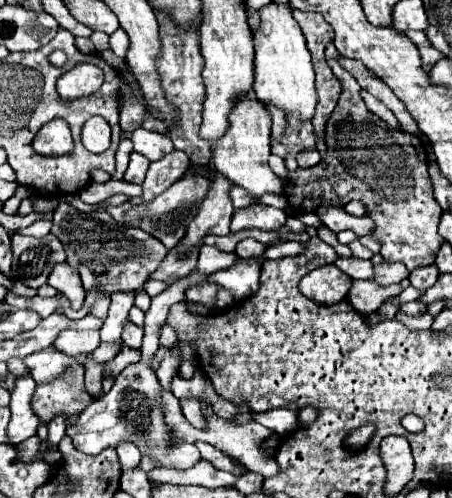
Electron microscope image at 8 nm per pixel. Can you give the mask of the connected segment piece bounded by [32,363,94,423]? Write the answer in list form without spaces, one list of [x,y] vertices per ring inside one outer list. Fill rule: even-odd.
[[[76,363],[68,367],[54,381],[36,385],[36,393],[32,397],[32,411],[42,423],[54,419],[54,415],[70,417],[72,413],[80,413],[94,399],[84,389],[84,365]],[[76,407],[76,411],[72,409]]]

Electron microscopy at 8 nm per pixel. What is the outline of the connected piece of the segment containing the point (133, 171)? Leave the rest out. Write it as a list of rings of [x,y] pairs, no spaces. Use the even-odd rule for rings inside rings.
[[[132,153],[130,155],[130,165],[126,169],[126,175],[124,175],[124,181],[128,183],[142,183],[144,181],[144,175],[148,171],[148,159],[146,157],[140,157],[138,153]]]

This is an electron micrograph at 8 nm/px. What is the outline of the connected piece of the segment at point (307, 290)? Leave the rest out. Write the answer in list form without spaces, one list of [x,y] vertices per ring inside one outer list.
[[[326,265],[310,271],[298,285],[302,295],[316,303],[334,305],[340,303],[352,287],[352,277],[342,273],[336,265]]]

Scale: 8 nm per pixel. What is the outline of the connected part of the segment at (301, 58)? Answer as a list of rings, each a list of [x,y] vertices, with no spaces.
[[[272,1],[260,9],[260,25],[254,33],[254,51],[252,91],[256,93],[256,99],[264,105],[276,105],[284,109],[284,113],[300,113],[300,117],[312,119],[318,97],[314,89],[314,69],[302,29],[296,25],[288,5]]]

